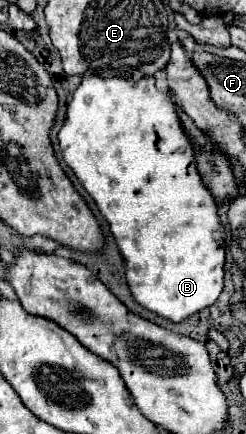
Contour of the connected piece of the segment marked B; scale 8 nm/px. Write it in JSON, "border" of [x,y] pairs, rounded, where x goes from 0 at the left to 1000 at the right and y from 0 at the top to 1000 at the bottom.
{"border":[[[341,175],[325,198],[301,207],[301,226],[276,235],[268,276],[236,304],[236,323],[260,373],[374,452],[447,521],[504,594],[512,645],[545,691],[577,710],[699,742],[740,742],[862,705],[902,673],[911,571],[886,553],[911,535],[886,512],[878,470],[854,442],[813,424],[805,392],[789,387],[780,336],[764,313],[740,304],[707,240],[683,217],[626,198],[626,180],[610,175],[545,189],[512,180]]]}

